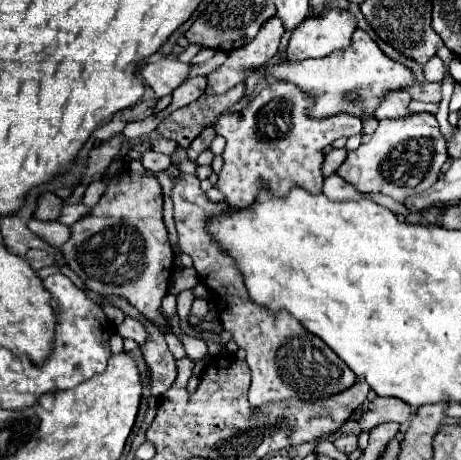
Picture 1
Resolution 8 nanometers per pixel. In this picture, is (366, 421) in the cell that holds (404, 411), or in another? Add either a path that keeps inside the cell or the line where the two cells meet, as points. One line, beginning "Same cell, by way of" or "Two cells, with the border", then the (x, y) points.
Same cell, by way of (385, 415)

